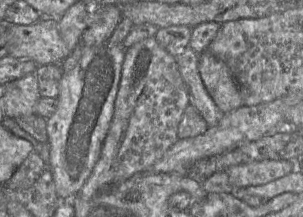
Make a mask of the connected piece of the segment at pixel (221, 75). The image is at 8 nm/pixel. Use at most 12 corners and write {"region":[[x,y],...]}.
{"region":[[208,50],[199,73],[216,106],[228,114],[244,106],[228,66]]}

